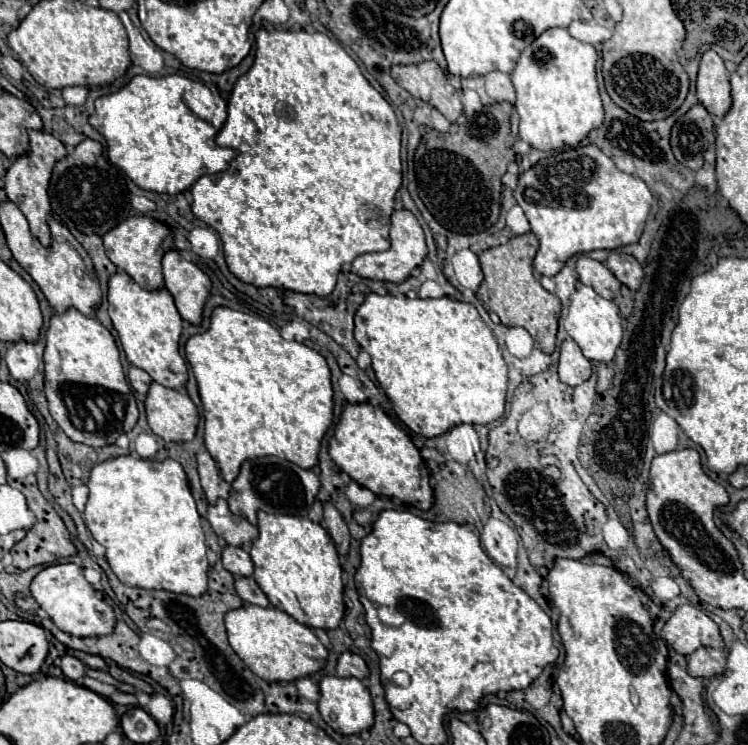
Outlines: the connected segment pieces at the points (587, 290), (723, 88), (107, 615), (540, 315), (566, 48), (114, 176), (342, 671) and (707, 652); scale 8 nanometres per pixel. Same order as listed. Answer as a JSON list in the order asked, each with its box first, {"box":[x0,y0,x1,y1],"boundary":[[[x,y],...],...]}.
[{"box":[564,285,622,363],"boundary":[[[580,285],[574,291],[574,295],[570,297],[570,309],[568,309],[564,327],[566,327],[568,335],[580,345],[586,359],[590,359],[590,361],[602,361],[602,363],[612,361],[614,353],[622,341],[622,317],[620,317],[618,305],[614,301],[600,297],[588,285]]]},{"box":[698,51,730,117],"boundary":[[[706,51],[700,59],[698,71],[698,101],[716,117],[726,115],[730,109],[730,75],[722,57],[716,51]]]},{"box":[30,563,116,637],"boundary":[[[76,563],[48,565],[32,579],[30,593],[38,601],[38,605],[50,615],[56,627],[70,635],[92,637],[92,635],[108,635],[114,631],[116,617],[112,607],[96,595],[94,587],[86,581],[82,567],[78,567]]]},{"box":[478,233,562,353],"boundary":[[[534,233],[516,235],[506,245],[482,251],[480,265],[484,271],[484,281],[478,289],[478,299],[488,311],[494,311],[500,317],[502,325],[524,327],[544,353],[554,353],[562,303],[556,295],[548,293],[534,277],[532,261],[536,257],[536,251],[538,251],[538,239]]]},{"box":[506,29,604,151],"boundary":[[[548,29],[520,53],[516,67],[506,75],[510,75],[510,81],[514,85],[516,99],[511,104],[520,116],[518,137],[522,141],[530,143],[534,149],[540,151],[576,147],[586,139],[586,135],[592,129],[598,129],[602,125],[604,109],[596,83],[596,71],[594,71],[596,61],[598,61],[596,49],[590,43],[574,39],[568,33],[568,29]]]},{"box":[48,139,132,237],"boundary":[[[84,139],[72,155],[66,155],[56,163],[48,193],[54,215],[64,225],[78,227],[84,235],[96,233],[102,237],[132,215],[126,175],[104,157],[102,145],[92,139]]]},{"box":[336,653,370,679],"boundary":[[[342,653],[342,657],[338,659],[338,667],[336,667],[336,675],[338,677],[356,677],[356,679],[364,679],[370,675],[368,665],[364,663],[364,659],[356,653]]]},{"box":[688,647,726,677],"boundary":[[[700,647],[688,657],[688,673],[692,677],[714,677],[726,671],[726,653],[714,647]]]}]

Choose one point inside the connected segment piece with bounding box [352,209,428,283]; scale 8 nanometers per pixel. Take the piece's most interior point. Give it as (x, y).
(408, 250)

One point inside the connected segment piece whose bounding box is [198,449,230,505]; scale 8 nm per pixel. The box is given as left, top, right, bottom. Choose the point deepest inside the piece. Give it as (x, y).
(215, 487)

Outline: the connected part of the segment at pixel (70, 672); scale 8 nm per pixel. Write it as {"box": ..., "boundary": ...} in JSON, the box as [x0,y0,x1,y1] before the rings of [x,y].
{"box":[60,655,86,681],"boundary":[[[64,655],[64,657],[62,657],[62,665],[60,665],[60,667],[62,667],[62,671],[64,671],[66,679],[70,679],[70,681],[76,681],[76,679],[84,677],[84,671],[86,671],[84,663],[82,663],[80,659],[72,657],[72,655]]]}

